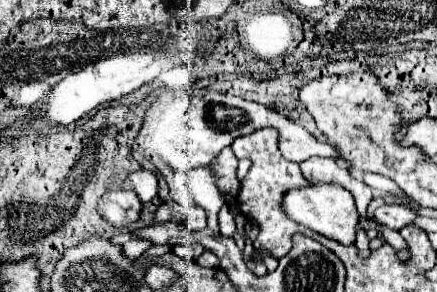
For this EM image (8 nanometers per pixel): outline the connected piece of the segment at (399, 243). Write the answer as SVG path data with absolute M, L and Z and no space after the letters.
M360 217L360 225L381 232L385 238L385 242L392 245L392 247L398 251L398 257L400 257L400 259L407 259L409 257L407 243L399 232L392 230L379 222L370 221L370 219L366 219L366 217Z

